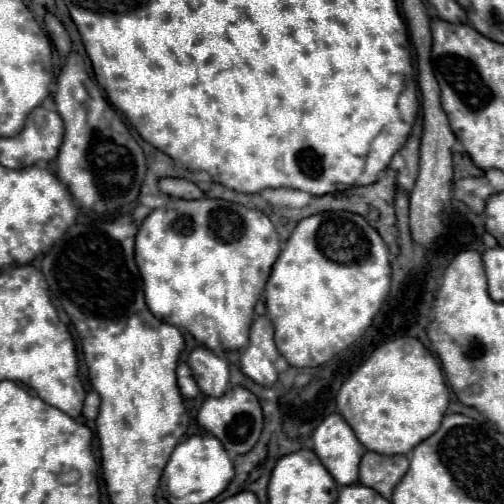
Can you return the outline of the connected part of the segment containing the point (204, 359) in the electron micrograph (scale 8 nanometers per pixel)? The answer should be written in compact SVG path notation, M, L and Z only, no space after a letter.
M199 346L189 356L195 382L205 396L223 396L229 390L229 366L211 350Z

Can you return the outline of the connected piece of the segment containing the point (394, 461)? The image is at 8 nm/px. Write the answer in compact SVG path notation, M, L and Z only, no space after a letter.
M365 452L359 468L359 482L375 488L383 498L391 498L393 486L405 476L407 468L407 456L383 456L377 452Z

